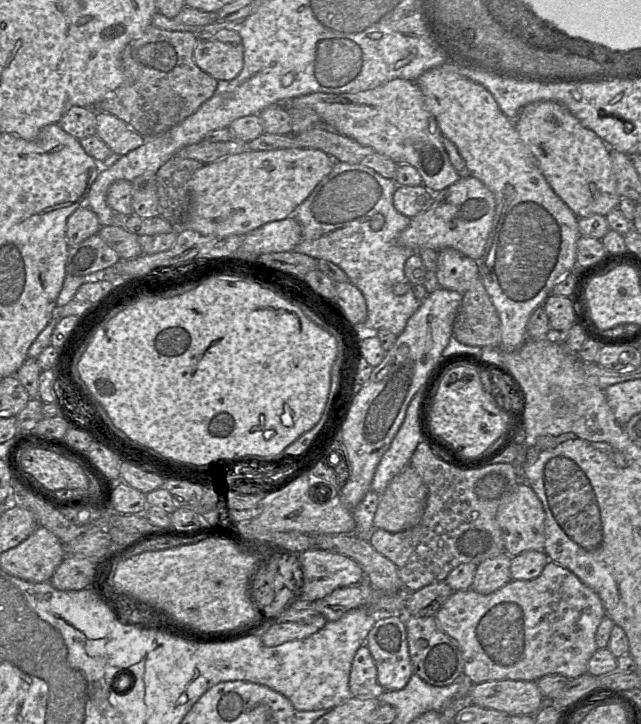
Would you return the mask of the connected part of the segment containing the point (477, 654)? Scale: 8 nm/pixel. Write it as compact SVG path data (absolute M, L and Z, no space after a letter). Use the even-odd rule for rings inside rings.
M548 560L548 563L541 574L532 580L511 579L506 585L490 594L480 594L473 589L455 591L437 611L434 617L438 627L458 643L458 648L464 661L463 677L472 684L479 684L487 681L505 679L536 682L538 679L546 675L562 675L570 680L588 673L588 663L590 658L598 649L595 642L596 631L605 615L605 608L601 599L591 588L585 585L570 570Z

